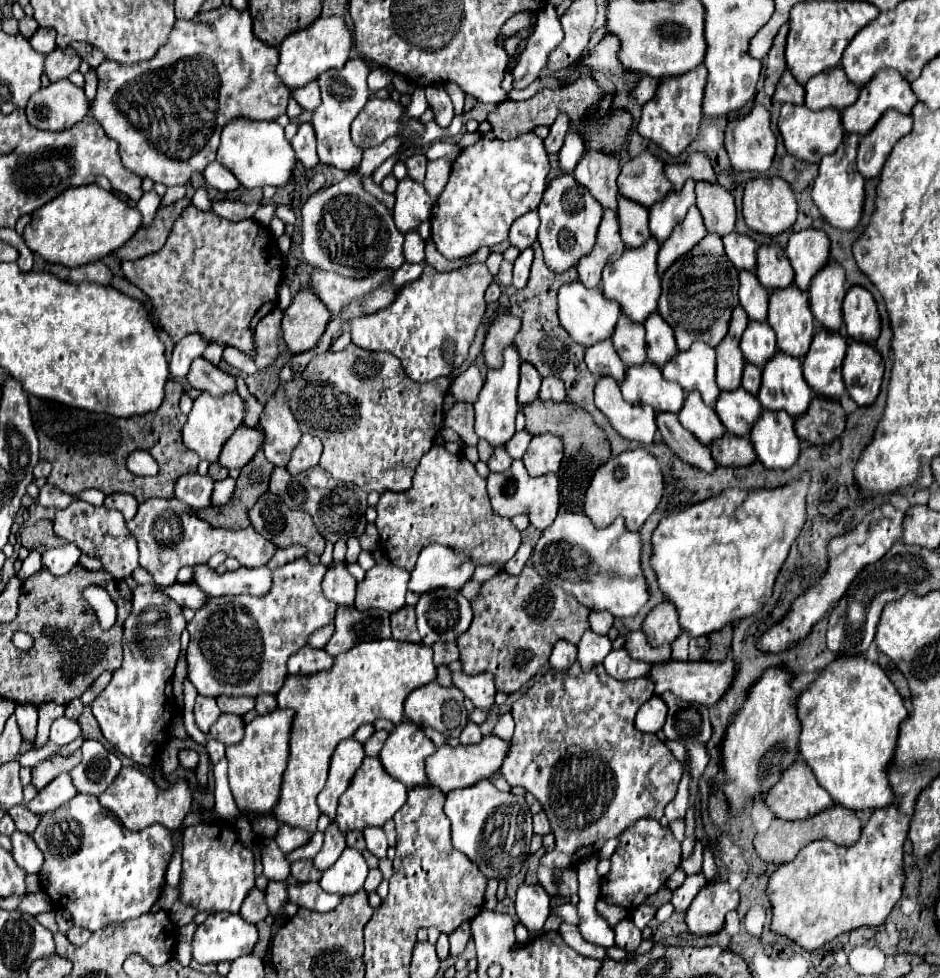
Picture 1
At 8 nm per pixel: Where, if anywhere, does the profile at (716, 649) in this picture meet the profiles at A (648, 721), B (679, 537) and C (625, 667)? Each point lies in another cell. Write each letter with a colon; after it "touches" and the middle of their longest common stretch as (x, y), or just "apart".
A: apart
B: touches (720, 629)
C: apart

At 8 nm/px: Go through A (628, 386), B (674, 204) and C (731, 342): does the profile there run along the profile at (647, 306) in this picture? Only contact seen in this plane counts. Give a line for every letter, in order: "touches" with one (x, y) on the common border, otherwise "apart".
A: apart
B: touches (655, 240)
C: apart

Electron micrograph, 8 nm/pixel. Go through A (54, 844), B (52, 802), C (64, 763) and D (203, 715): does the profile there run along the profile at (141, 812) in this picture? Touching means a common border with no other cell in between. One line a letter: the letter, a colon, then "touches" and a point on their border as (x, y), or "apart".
A: touches (124, 825)
B: apart
C: apart
D: apart

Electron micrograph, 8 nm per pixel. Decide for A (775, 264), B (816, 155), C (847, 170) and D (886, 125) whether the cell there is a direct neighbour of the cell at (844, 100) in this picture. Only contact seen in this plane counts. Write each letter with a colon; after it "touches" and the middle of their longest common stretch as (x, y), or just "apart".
A: apart
B: touches (823, 109)
C: apart
D: apart

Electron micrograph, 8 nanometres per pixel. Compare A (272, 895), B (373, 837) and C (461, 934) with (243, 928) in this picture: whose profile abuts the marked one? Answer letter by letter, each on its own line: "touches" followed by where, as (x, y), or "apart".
A: apart
B: apart
C: apart

